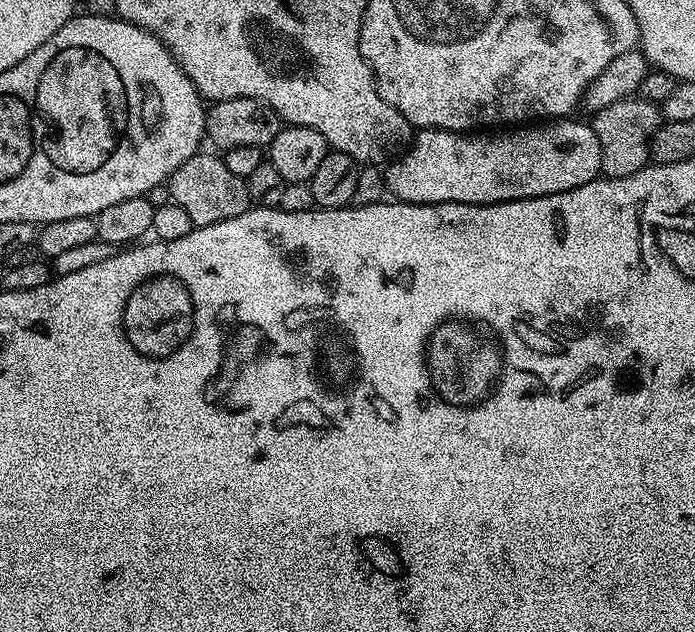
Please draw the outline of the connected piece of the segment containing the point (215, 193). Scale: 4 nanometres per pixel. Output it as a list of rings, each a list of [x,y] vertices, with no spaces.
[[[201,150],[186,162],[182,162],[182,166],[174,170],[166,183],[172,195],[171,203],[182,206],[192,225],[198,228],[238,218],[238,214],[253,207],[248,193],[248,181],[238,178],[238,174],[233,174],[219,155],[211,156],[207,150]]]

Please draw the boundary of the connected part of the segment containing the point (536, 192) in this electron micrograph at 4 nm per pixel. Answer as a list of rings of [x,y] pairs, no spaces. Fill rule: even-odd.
[[[556,118],[551,122],[536,122],[531,126],[512,126],[507,130],[500,130],[497,136],[492,134],[461,134],[447,132],[441,128],[425,128],[417,131],[414,143],[405,151],[404,155],[391,161],[386,168],[386,188],[393,192],[397,201],[405,204],[441,204],[442,202],[458,202],[459,204],[501,204],[511,200],[525,200],[526,198],[538,198],[546,194],[558,194],[566,190],[574,190],[574,186],[586,186],[586,182],[597,179],[601,175],[602,148],[598,146],[598,134],[594,134],[591,123],[584,124],[577,118]]]

